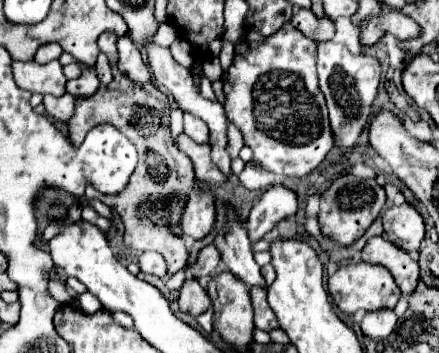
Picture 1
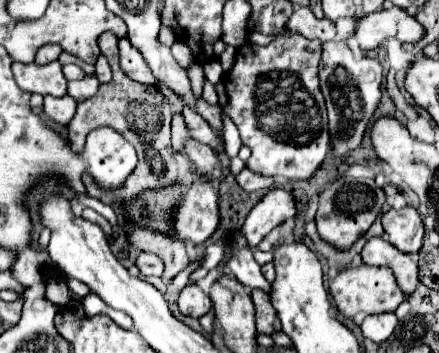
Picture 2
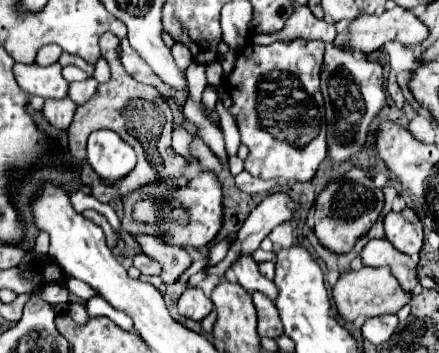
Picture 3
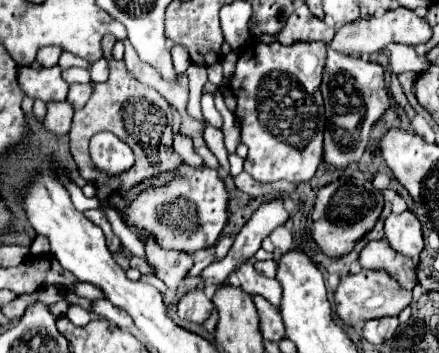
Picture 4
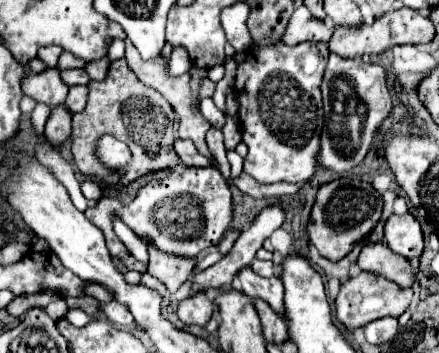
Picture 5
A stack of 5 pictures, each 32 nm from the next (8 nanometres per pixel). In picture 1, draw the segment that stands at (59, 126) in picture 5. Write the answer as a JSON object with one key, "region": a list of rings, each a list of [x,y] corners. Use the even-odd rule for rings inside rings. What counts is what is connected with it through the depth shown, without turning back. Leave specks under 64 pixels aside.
{"region":[[[64,94],[60,98],[54,96],[44,96],[44,108],[46,114],[56,118],[58,122],[68,122],[70,116],[74,114],[74,96],[72,94]]]}

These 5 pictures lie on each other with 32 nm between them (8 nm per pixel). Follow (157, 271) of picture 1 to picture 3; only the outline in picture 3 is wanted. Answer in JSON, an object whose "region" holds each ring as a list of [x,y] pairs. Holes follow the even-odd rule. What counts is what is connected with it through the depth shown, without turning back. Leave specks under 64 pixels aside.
{"region":[[[144,253],[134,257],[133,266],[138,268],[142,275],[146,276],[159,276],[161,272],[160,264]]]}

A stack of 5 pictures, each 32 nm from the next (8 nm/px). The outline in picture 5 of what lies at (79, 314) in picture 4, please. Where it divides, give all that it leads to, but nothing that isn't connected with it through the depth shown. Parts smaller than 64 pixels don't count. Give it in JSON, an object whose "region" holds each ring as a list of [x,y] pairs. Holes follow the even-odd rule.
{"region":[[[72,308],[72,310],[68,310],[66,320],[68,320],[72,326],[82,328],[82,326],[86,326],[86,324],[90,322],[90,316],[86,316],[86,312],[82,312],[82,310],[78,310],[78,308]]]}

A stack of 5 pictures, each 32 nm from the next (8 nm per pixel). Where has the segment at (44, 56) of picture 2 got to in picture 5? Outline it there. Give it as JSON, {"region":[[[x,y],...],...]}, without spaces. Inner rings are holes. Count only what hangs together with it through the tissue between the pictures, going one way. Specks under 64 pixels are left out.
{"region":[[[44,46],[44,48],[38,50],[38,58],[42,58],[52,68],[52,66],[56,66],[60,52],[62,52],[60,46]]]}

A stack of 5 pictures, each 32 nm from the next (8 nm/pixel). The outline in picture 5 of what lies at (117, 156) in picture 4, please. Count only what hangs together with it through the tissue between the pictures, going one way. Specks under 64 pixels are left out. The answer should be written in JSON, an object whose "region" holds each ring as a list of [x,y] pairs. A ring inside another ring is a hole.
{"region":[[[108,134],[98,140],[96,154],[106,166],[112,166],[112,168],[120,168],[120,166],[128,164],[128,160],[130,160],[128,146],[124,142],[116,140],[114,136],[108,136]]]}

